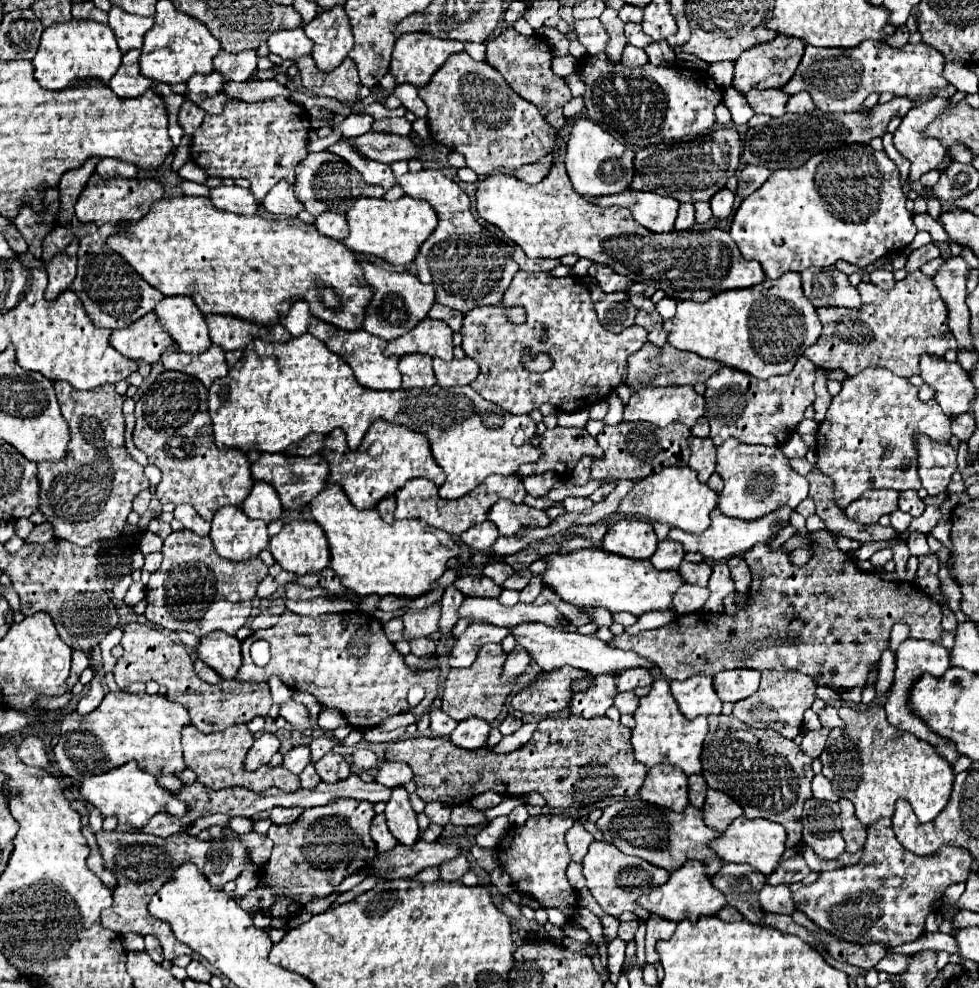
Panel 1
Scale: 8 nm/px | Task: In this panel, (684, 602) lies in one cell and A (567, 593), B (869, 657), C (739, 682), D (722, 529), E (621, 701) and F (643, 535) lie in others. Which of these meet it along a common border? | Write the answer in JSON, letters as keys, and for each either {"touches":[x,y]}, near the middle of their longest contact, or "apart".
{"A":{"touches":[674,594]},"B":{"touches":[691,612]},"C":"apart","D":"apart","E":"apart","F":"apart"}

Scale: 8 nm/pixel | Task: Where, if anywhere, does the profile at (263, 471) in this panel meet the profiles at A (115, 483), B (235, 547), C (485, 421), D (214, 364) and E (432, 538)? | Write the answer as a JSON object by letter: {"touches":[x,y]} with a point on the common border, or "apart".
{"A":"apart","B":"apart","C":{"touches":[272,453]},"D":"apart","E":{"touches":[317,493]}}

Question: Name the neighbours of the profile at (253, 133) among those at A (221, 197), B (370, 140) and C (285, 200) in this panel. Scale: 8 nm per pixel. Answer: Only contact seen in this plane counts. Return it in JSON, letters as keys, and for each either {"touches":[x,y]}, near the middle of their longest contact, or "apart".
{"A":{"touches":[254,196]},"B":"apart","C":{"touches":[274,185]}}

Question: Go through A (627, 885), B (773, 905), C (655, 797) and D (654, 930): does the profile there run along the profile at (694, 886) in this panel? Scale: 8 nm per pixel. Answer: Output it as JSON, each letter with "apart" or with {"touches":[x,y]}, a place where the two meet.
{"A":{"touches":[650,890]},"B":"apart","C":"apart","D":{"touches":[664,918]}}

